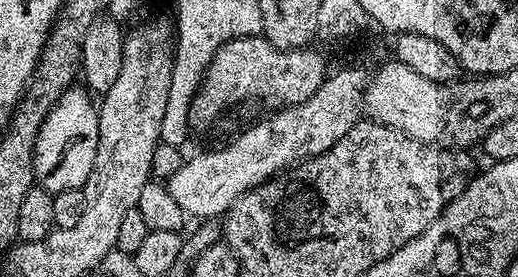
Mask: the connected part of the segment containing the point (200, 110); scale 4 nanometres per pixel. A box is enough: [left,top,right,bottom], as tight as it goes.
[195,35,325,125]

